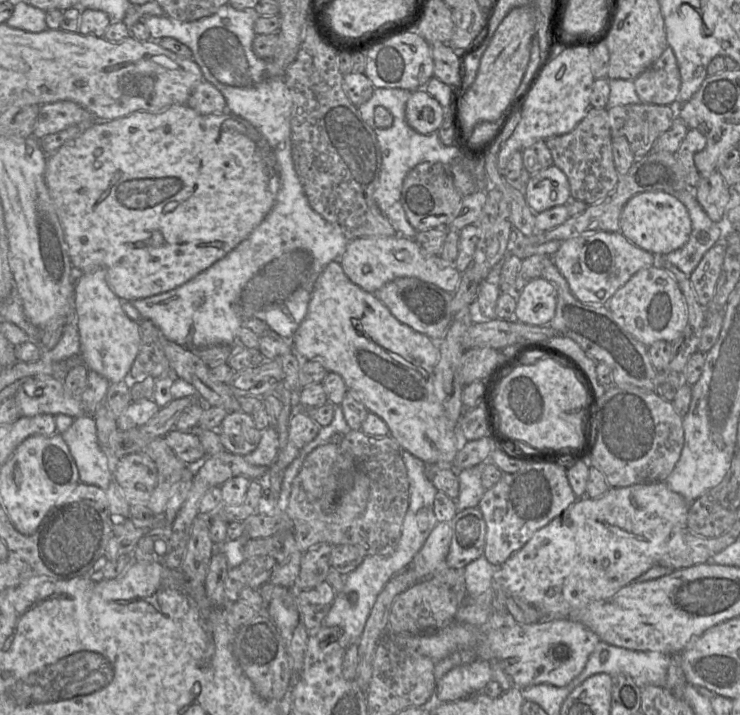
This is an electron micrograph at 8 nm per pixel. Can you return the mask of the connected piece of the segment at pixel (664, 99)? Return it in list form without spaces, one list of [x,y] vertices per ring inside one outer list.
[[[666,47],[661,56],[637,78],[633,80],[638,97],[642,103],[673,105],[679,93],[681,77],[673,49]]]

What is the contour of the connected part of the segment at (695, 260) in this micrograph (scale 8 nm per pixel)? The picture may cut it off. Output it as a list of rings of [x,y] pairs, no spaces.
[[[690,188],[677,193],[669,193],[678,198],[687,208],[692,232],[687,243],[665,256],[663,260],[676,266],[689,276],[698,266],[704,254],[713,247],[720,238],[718,223],[713,222],[697,201]]]

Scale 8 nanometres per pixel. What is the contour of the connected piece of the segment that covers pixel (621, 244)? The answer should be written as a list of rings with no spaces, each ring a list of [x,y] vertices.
[[[599,231],[563,241],[552,261],[579,301],[603,306],[636,272],[658,264],[658,257],[631,243],[620,231]]]

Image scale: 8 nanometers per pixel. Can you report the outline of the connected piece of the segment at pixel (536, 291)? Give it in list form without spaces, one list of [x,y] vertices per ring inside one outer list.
[[[542,277],[535,278],[522,289],[514,319],[524,324],[544,326],[554,318],[556,305],[554,285]]]

